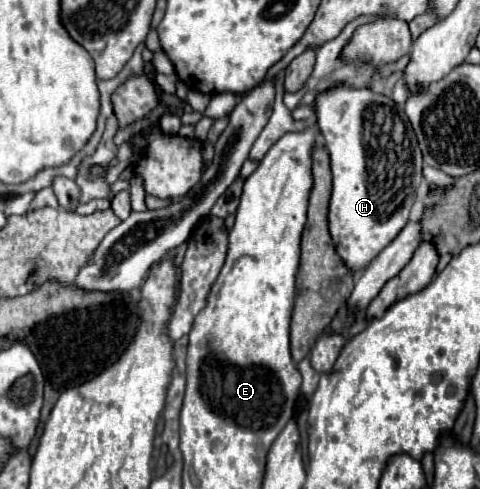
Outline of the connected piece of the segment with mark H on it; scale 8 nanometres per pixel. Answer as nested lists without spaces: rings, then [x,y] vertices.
[[[337,86],[317,96],[315,110],[333,170],[329,232],[339,256],[357,272],[407,224],[415,192],[423,180],[421,150],[405,114],[401,116],[397,104],[385,94]]]

